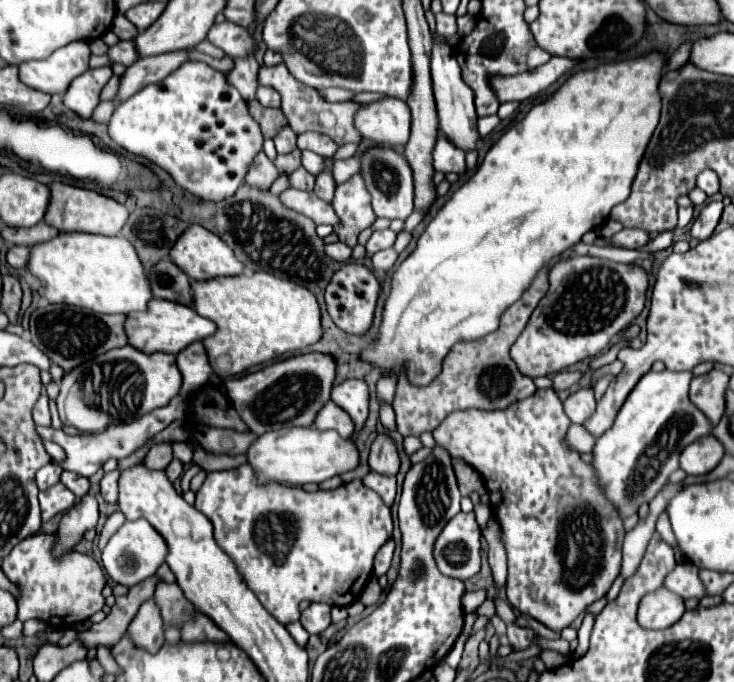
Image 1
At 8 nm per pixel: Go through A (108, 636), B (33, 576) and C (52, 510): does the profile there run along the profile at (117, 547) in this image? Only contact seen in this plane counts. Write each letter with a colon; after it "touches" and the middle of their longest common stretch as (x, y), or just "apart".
A: touches (142, 580)
B: touches (103, 569)
C: apart

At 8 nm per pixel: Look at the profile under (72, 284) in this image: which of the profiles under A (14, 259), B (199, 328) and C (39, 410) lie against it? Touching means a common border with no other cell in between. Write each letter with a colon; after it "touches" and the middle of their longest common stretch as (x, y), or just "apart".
A: touches (28, 260)
B: touches (141, 311)
C: apart

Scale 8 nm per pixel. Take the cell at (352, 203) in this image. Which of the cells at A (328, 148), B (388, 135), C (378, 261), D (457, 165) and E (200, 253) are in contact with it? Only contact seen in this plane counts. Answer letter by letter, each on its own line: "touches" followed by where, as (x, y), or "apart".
A: apart
B: apart
C: apart
D: apart
E: apart

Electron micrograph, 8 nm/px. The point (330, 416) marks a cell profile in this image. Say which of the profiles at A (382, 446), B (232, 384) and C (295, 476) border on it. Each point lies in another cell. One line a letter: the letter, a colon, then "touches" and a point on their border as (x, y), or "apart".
A: apart
B: touches (318, 410)
C: touches (330, 429)

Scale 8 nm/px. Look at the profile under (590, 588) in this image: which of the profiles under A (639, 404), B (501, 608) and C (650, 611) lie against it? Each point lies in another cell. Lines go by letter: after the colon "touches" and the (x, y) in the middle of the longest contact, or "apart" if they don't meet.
A: touches (605, 493)
B: touches (510, 604)
C: apart

